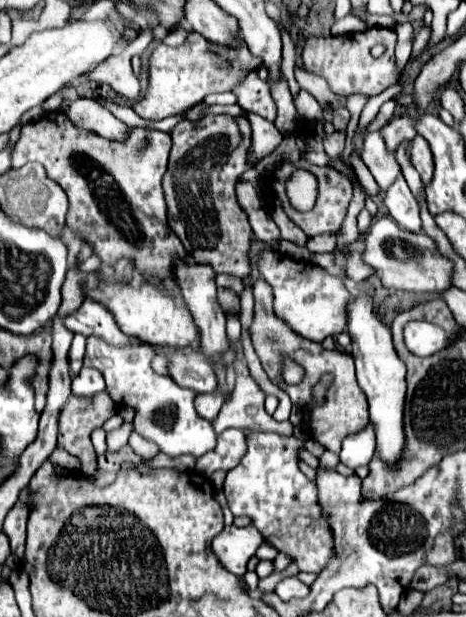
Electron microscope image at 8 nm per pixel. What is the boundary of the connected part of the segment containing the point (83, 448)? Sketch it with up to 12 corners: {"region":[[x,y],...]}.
{"region":[[109,393],[89,403],[69,397],[59,413],[57,447],[81,459],[93,477],[97,455],[91,431],[117,405]]}

